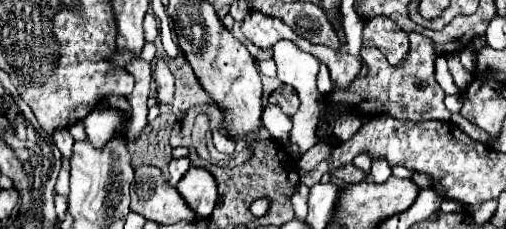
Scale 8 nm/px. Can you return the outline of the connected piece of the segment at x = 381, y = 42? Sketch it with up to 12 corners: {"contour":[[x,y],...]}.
{"contour":[[391,18],[365,20],[363,46],[375,46],[391,66],[409,50],[407,32]]}

